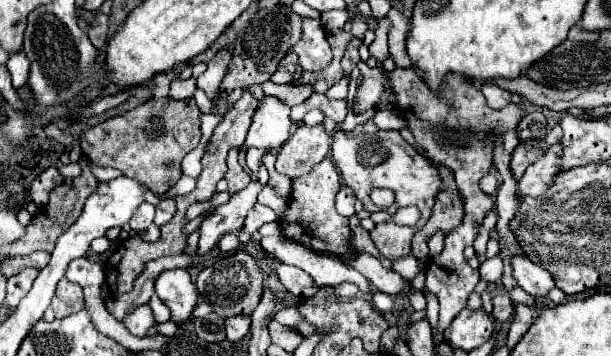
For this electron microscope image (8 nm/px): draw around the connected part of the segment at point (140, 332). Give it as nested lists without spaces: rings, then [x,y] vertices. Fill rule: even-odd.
[[[142,305],[142,307],[136,307],[130,315],[126,315],[124,323],[126,323],[126,329],[128,329],[132,335],[144,337],[144,335],[148,335],[150,327],[152,327],[156,321],[154,321],[152,309],[150,309],[148,305]]]

